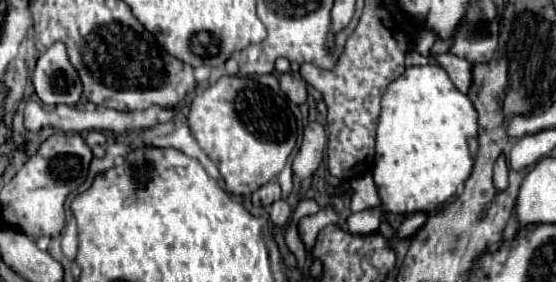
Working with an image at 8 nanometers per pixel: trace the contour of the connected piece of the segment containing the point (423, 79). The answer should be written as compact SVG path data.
M407 67L401 77L389 83L381 99L377 171L373 169L381 205L349 215L347 225L369 225L369 233L373 233L379 229L381 215L385 213L427 213L447 203L471 175L477 131L479 123L473 103L451 83L443 67Z

